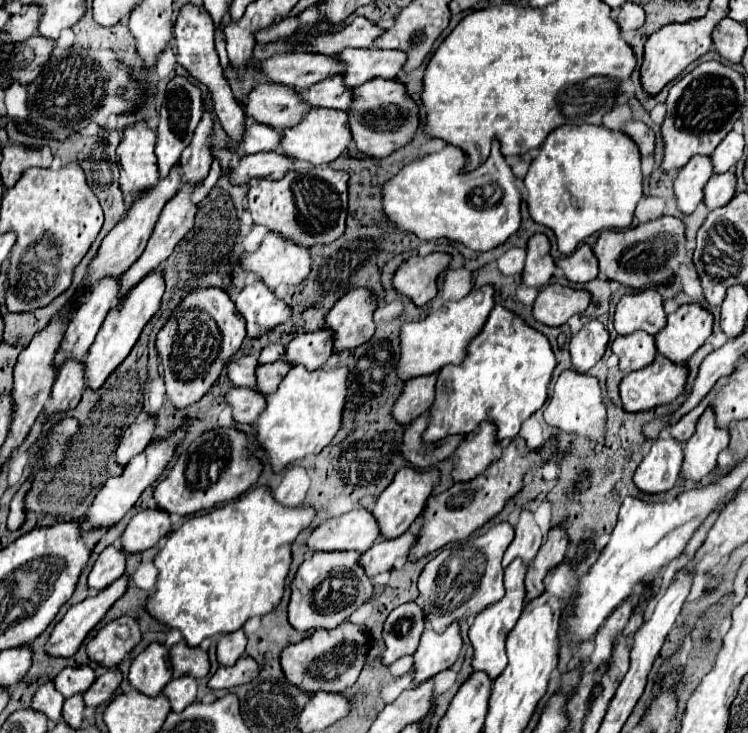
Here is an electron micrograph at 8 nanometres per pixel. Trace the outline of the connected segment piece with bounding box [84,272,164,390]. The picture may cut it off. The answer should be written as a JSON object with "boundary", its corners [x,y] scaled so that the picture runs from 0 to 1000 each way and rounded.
{"boundary":[[[203,371],[198,374],[187,387],[182,387],[171,404],[166,407],[160,420],[150,420],[134,447],[134,453],[128,456],[126,469],[120,472],[120,480],[112,491],[112,508],[115,508],[115,527],[120,532],[131,532],[136,529],[136,524],[142,521],[142,516],[168,491],[168,486],[174,483],[174,477],[179,475],[190,447],[195,445],[195,439],[211,426],[214,420],[214,409],[219,401],[219,382],[217,382],[217,371]]]}

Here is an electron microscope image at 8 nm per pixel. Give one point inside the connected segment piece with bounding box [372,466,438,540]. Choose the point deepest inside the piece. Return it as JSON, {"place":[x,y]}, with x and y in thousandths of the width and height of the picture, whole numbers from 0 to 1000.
{"place":[537,685]}

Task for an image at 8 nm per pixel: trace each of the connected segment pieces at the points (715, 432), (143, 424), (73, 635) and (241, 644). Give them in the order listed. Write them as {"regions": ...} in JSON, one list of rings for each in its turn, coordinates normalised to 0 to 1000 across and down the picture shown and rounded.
{"regions":[[[[944,559],[933,573],[928,595],[912,608],[914,611],[914,636],[909,660],[922,668],[922,663],[933,663],[941,649],[947,649],[957,638],[960,619],[973,608],[976,592],[971,587],[957,584],[955,565]]],[[[190,565],[182,570],[182,576],[166,589],[158,611],[155,611],[155,630],[168,638],[174,625],[179,625],[182,619],[187,619],[198,603],[201,603],[201,595],[206,589],[209,578],[206,578],[206,570]]],[[[163,786],[150,794],[144,802],[131,808],[128,813],[118,813],[112,821],[96,827],[86,843],[72,854],[64,876],[59,879],[59,889],[67,898],[91,898],[96,895],[118,862],[136,846],[144,829],[168,808],[171,789]]],[[[316,859],[310,865],[302,865],[294,870],[291,884],[289,884],[289,895],[294,909],[313,909],[316,900],[326,892],[329,887],[329,865],[324,859]]]]}

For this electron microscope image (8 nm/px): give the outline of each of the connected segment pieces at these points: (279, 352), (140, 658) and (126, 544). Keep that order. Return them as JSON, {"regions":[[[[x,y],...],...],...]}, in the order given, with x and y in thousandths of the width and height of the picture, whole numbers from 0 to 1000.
{"regions":[[[[358,469],[350,480],[348,480],[348,488],[345,494],[348,497],[358,497],[358,494],[369,494],[380,486],[380,472],[377,469]]],[[[206,876],[190,887],[174,909],[171,930],[176,939],[195,950],[211,950],[217,939],[227,930],[230,914],[225,906],[225,884]]],[[[190,696],[184,698],[168,718],[163,734],[160,734],[160,748],[168,756],[182,756],[190,750],[198,750],[211,742],[217,731],[227,726],[227,704],[219,696]]]]}

